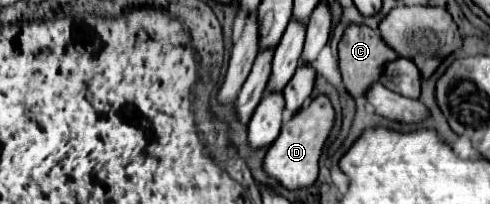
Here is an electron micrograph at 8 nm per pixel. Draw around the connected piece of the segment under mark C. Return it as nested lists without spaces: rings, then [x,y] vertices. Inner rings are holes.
[[[349,25],[339,41],[339,67],[341,67],[341,75],[343,75],[343,83],[347,87],[347,91],[357,99],[361,97],[367,87],[371,83],[375,83],[379,79],[379,69],[383,63],[397,59],[399,55],[381,39],[381,35],[377,31],[373,31],[371,27],[365,25]]]

